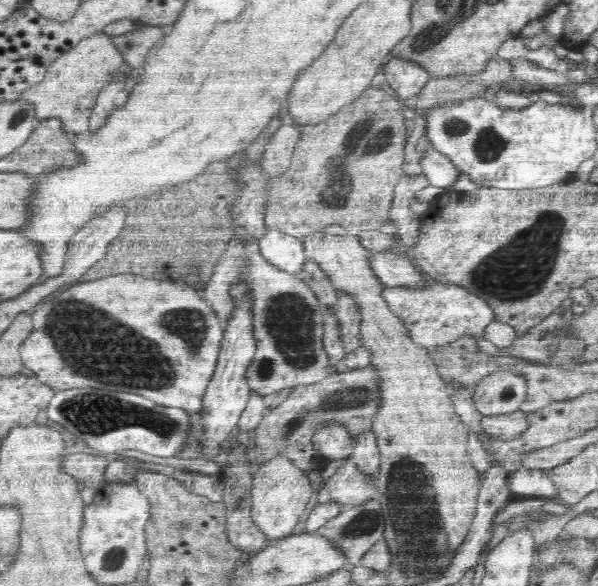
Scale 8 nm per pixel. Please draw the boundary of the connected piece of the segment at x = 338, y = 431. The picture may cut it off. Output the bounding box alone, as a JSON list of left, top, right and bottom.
[313,421,355,461]

